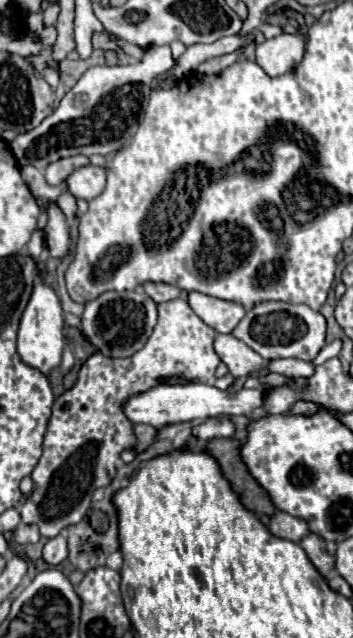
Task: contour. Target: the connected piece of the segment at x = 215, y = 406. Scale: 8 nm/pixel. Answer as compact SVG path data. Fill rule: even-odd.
M160 384L152 388L150 392L142 392L138 396L132 396L126 402L124 408L126 416L136 422L136 424L150 424L156 430L162 430L170 424L180 424L180 422L200 422L210 416L224 416L224 414L244 414L248 418L258 418L264 416L262 412L262 392L258 388L252 390L238 390L234 394L226 390L218 390L210 384Z

